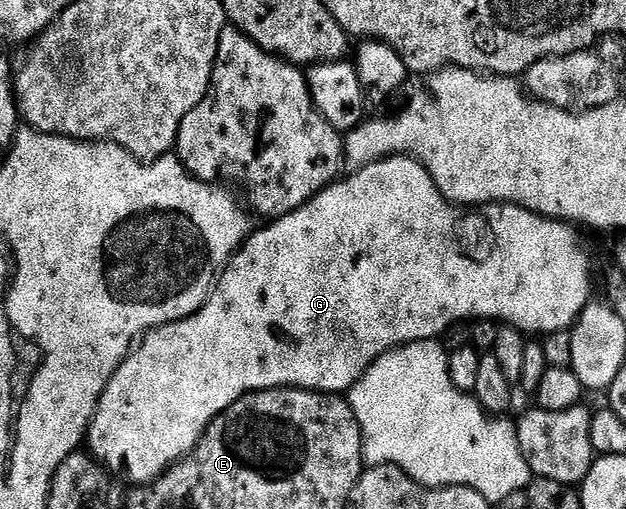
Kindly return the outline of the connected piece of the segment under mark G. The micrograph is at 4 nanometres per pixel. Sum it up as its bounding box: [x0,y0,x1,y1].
[87,157,593,487]

